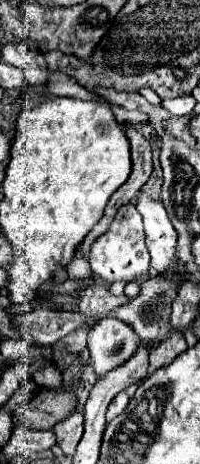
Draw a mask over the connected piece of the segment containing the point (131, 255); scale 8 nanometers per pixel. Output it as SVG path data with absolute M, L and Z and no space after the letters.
M125 203L119 207L113 223L109 229L95 239L89 251L89 263L93 269L93 275L103 279L105 283L113 283L119 279L131 281L137 275L149 271L149 251L145 245L145 233L143 233L143 223L141 215L137 215L135 203Z

